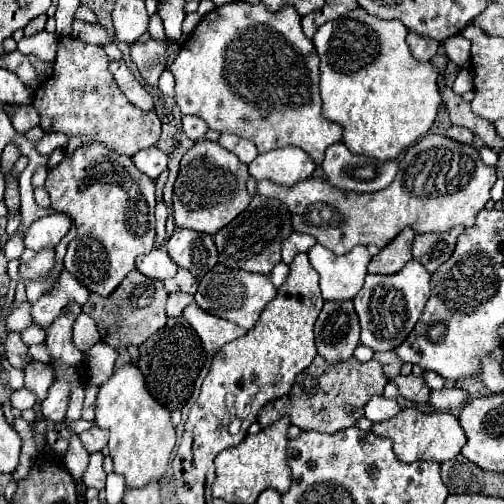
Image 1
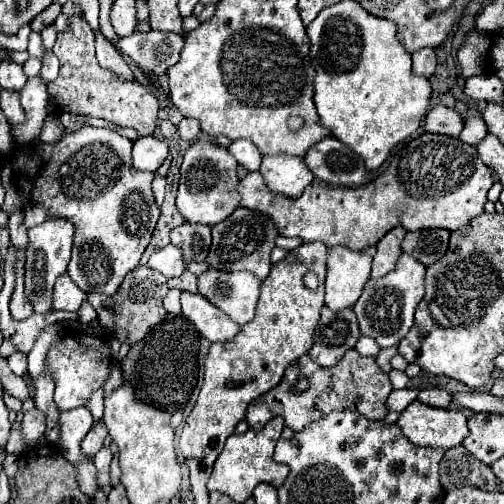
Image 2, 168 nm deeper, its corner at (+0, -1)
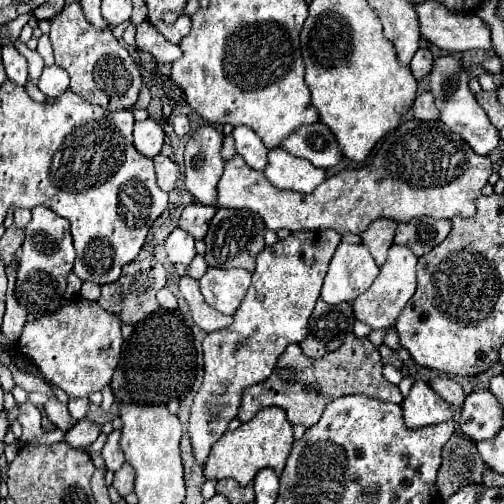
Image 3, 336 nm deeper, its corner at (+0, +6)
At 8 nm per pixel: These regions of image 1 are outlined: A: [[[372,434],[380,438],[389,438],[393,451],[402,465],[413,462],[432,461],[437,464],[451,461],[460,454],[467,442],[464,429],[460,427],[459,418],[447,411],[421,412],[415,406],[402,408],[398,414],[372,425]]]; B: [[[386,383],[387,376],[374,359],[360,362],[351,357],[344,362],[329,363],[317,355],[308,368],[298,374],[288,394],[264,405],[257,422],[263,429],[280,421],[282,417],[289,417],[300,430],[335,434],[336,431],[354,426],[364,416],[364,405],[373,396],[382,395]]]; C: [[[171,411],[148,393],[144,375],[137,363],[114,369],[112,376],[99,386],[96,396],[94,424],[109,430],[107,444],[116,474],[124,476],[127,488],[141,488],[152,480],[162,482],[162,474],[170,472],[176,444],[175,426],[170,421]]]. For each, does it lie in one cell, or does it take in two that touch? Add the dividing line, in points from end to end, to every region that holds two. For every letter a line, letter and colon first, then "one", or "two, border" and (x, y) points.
A: one
B: one
C: one

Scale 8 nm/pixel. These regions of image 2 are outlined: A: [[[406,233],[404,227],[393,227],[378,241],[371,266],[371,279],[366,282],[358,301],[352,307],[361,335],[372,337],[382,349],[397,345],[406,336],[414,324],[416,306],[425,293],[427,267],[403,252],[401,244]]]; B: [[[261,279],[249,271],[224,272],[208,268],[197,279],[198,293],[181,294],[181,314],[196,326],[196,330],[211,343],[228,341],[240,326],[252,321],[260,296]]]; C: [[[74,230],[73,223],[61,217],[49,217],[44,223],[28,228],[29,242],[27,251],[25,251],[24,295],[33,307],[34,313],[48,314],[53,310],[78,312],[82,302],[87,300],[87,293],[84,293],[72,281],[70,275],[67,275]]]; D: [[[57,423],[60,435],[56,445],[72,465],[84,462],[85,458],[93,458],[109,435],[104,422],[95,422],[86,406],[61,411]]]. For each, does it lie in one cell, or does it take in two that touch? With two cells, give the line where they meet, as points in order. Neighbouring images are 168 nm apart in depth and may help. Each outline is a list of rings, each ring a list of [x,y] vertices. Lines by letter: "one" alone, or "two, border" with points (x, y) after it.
A: two, border (403, 252), (388, 272), (371, 279)
B: two, border (198, 293), (223, 310), (239, 326)
C: two, border (66, 274), (62, 274), (53, 284), (53, 309)
D: two, border (94, 421), (80, 441), (80, 448), (87, 457)

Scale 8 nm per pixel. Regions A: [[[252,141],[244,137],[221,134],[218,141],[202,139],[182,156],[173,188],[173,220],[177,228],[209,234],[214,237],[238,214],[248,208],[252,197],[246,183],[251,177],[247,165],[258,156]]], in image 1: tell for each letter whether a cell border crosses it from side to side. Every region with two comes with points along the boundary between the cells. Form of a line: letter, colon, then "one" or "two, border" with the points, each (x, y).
A: two, border (216, 141), (231, 153), (246, 165)

